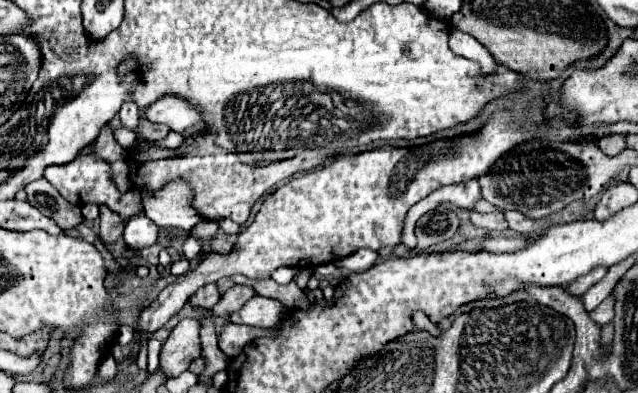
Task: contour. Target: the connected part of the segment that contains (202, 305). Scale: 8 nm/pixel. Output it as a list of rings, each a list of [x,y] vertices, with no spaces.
[[[207,284],[207,286],[199,288],[199,290],[189,298],[189,302],[191,302],[193,308],[199,308],[199,310],[211,310],[211,308],[219,302],[217,286],[215,286],[215,284]]]

